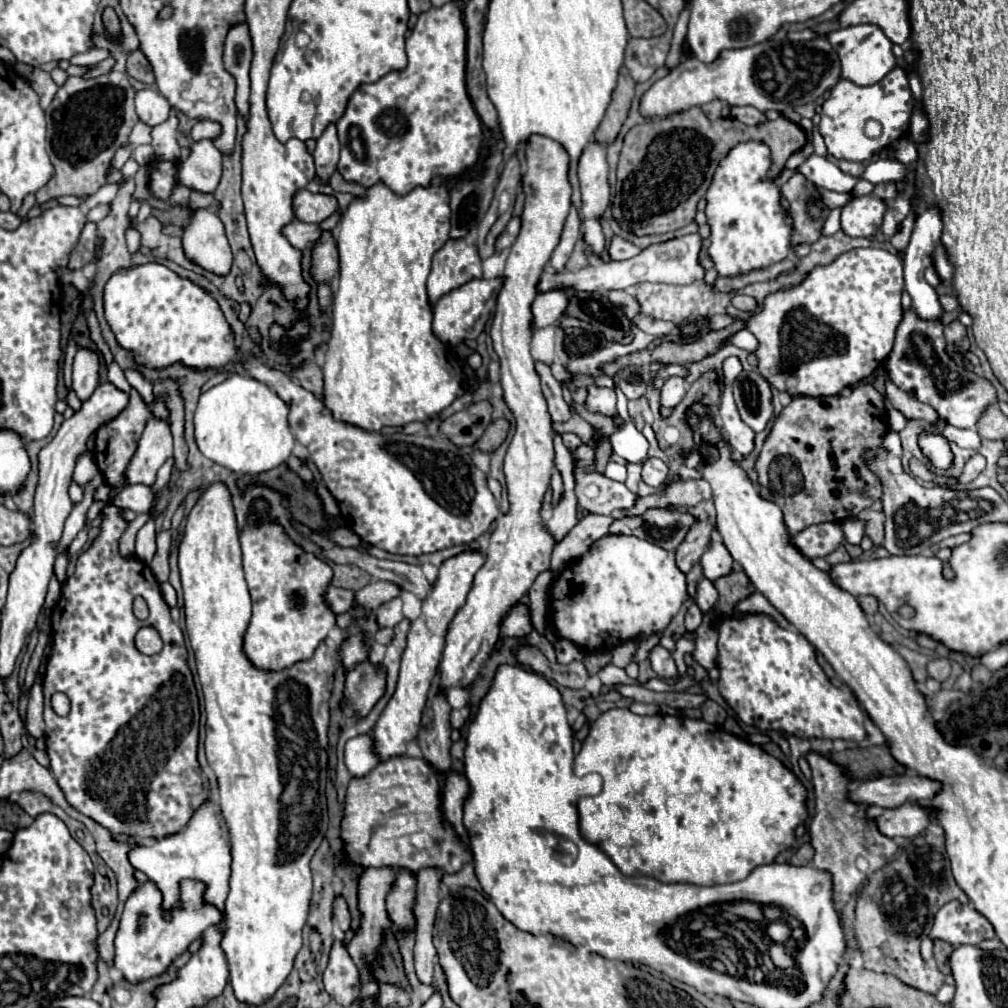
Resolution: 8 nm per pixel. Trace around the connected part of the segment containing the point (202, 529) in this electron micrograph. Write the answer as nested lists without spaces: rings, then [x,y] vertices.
[[[212,483],[206,487],[206,491],[198,497],[196,505],[190,509],[186,517],[186,529],[178,547],[178,569],[180,569],[180,579],[182,579],[182,591],[184,591],[184,613],[186,613],[186,631],[190,637],[190,645],[194,649],[196,657],[196,669],[198,669],[198,679],[202,683],[202,693],[204,693],[205,711],[208,715],[206,721],[205,751],[208,757],[208,765],[214,771],[216,783],[218,783],[218,795],[220,795],[220,807],[222,807],[222,817],[228,829],[228,839],[230,839],[230,853],[232,853],[232,875],[230,875],[230,891],[228,899],[224,903],[226,911],[226,927],[222,933],[220,947],[226,955],[228,961],[228,971],[230,971],[230,983],[234,987],[236,999],[246,1001],[252,1005],[262,1005],[270,995],[276,993],[276,989],[284,983],[288,973],[292,971],[292,963],[296,953],[302,947],[302,927],[306,925],[308,919],[308,903],[312,897],[312,873],[310,873],[310,859],[318,845],[322,843],[326,829],[328,829],[328,809],[326,809],[326,795],[324,795],[324,785],[326,785],[326,765],[328,765],[328,755],[326,755],[326,729],[328,729],[328,701],[332,695],[334,687],[334,671],[338,665],[338,645],[332,639],[324,639],[320,647],[314,651],[312,659],[296,663],[294,667],[286,671],[260,671],[256,669],[248,657],[242,651],[242,637],[250,621],[250,595],[248,587],[244,581],[244,571],[242,571],[242,551],[240,551],[240,541],[238,541],[238,525],[236,525],[236,515],[234,515],[234,505],[230,491],[224,483]]]

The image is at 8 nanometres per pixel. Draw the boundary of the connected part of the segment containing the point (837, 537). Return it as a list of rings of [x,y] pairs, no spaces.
[[[818,523],[806,527],[806,531],[800,531],[798,535],[790,537],[790,543],[808,559],[814,557],[826,557],[836,547],[842,545],[844,533],[838,523]]]

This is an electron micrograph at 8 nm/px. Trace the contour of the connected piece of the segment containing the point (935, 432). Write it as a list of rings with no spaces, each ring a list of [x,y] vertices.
[[[944,419],[930,423],[928,429],[920,431],[918,447],[922,455],[932,463],[934,469],[950,469],[954,465],[954,453],[950,449],[950,441],[942,435],[942,427],[946,425]]]

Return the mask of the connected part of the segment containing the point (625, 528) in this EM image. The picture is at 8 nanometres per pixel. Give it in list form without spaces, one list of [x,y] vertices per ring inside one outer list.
[[[656,507],[646,509],[638,517],[620,517],[610,525],[610,533],[636,535],[668,551],[674,551],[696,523],[696,517],[682,513],[678,507]]]

